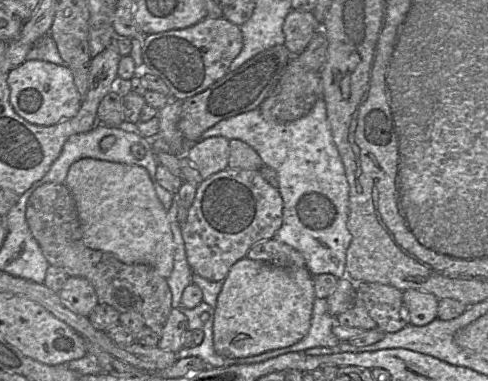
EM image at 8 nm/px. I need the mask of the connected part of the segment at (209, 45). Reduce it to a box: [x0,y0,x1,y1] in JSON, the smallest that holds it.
[142,17,243,102]

